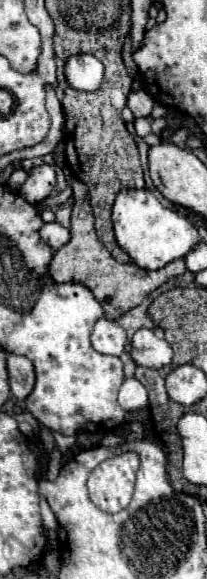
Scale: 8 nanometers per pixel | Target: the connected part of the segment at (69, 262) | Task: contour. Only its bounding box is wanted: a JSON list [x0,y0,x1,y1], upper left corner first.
[48,177,186,321]

